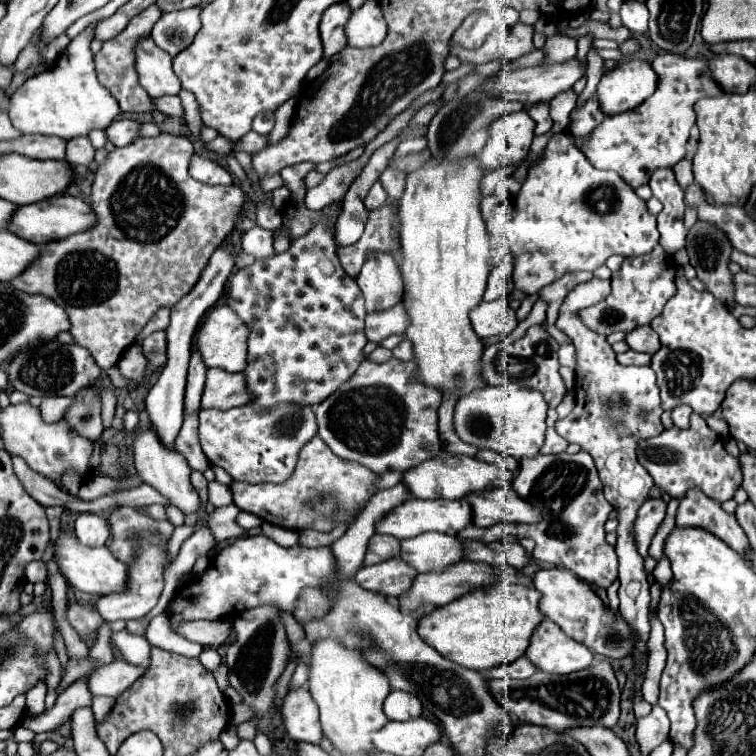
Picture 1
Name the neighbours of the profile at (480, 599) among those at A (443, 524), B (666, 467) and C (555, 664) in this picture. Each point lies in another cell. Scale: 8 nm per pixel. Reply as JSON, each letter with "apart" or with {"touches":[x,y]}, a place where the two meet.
{"A":"apart","B":"apart","C":{"touches":[531,634]}}

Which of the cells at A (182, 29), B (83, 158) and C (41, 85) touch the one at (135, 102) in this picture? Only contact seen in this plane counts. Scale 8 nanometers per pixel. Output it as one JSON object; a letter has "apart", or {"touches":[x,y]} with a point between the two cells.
{"A":{"touches":[154,25]},"B":"apart","C":{"touches":[103,86]}}

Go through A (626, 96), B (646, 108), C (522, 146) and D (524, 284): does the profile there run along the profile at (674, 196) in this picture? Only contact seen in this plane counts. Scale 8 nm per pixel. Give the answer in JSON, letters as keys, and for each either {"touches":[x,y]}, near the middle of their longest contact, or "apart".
{"A":"apart","B":{"touches":[656,169]},"C":"apart","D":{"touches":[657,229]}}

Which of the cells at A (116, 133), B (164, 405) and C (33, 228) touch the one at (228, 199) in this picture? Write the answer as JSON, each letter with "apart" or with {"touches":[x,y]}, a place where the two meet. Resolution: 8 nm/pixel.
{"A":{"touches":[127,144]},"B":{"touches":[198,279]},"C":{"touches":[81,230]}}

